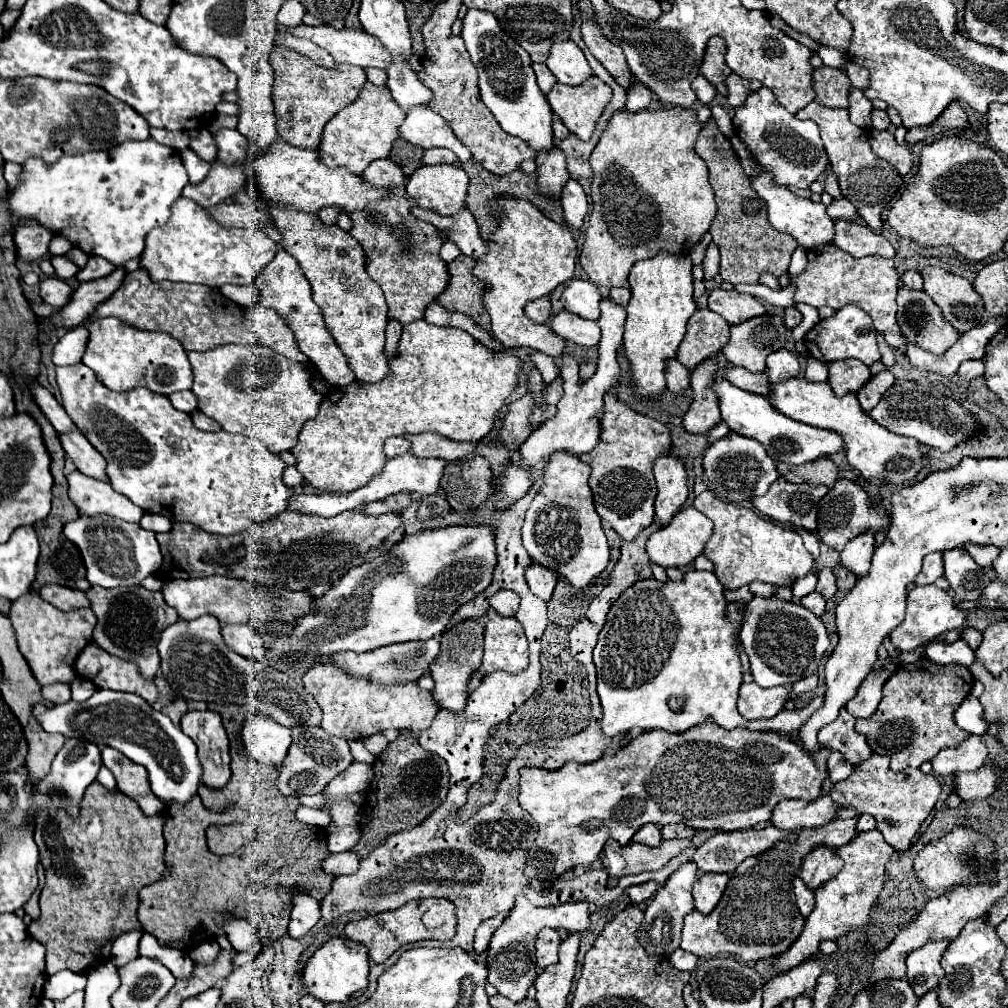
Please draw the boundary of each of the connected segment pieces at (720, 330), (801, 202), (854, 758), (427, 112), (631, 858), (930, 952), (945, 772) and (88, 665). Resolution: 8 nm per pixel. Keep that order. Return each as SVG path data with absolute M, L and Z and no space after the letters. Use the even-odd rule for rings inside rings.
M697 309L687 323L687 333L677 349L677 359L695 369L703 359L719 353L729 341L729 323L711 309Z
M761 167L761 171L755 171L751 175L751 187L767 203L767 215L769 215L771 225L777 231L785 231L791 237L795 237L801 247L815 249L815 247L821 247L821 245L827 245L833 241L833 221L827 215L827 207L821 201L813 203L811 199L803 199L803 197L793 195L787 187L773 183L773 175L769 175L769 171L765 171L763 167Z
M841 709L839 717L833 723L825 725L819 731L818 741L829 749L843 753L851 765L859 765L871 755L871 747L867 745L865 735L855 731L855 717L849 715L845 709Z
M411 107L399 127L399 137L421 149L445 147L453 151L461 163L471 159L471 151L455 137L449 123L429 107Z
M671 839L663 841L659 847L647 847L641 843L629 843L621 847L621 855L625 859L625 867L621 875L635 875L643 871L657 871L661 869L671 857L679 855L683 849L691 847L691 839Z
M933 941L923 945L921 949L909 953L907 957L907 975L905 979L913 987L917 997L923 997L927 991L935 989L939 979L943 977L941 955L947 949L947 941Z
M971 735L959 747L941 749L933 759L933 771L941 777L949 777L961 771L977 771L987 759L987 747L981 735Z
M89 643L75 661L75 671L79 677L89 679L99 689L129 691L141 695L145 701L155 703L159 699L153 681L145 679L137 665L127 663Z

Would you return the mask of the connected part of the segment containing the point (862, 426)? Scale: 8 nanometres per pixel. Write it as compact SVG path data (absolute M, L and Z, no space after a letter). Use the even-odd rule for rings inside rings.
M789 379L787 383L777 383L773 385L773 393L769 397L771 405L781 411L783 415L805 423L813 427L823 427L837 431L845 439L845 453L847 461L861 471L861 475L867 477L877 477L865 485L865 491L879 501L879 487L885 483L885 477L915 477L921 471L921 449L919 441L903 435L895 435L881 427L877 421L873 421L859 405L857 393L849 393L845 397L837 397L833 389L829 387L827 381L823 383L809 383L805 379Z

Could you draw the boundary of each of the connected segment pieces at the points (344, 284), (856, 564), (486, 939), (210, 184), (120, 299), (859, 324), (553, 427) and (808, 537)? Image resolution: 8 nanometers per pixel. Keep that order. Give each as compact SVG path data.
M269 205L269 213L273 223L277 225L279 233L281 233L281 247L297 259L297 263L301 265L307 281L313 287L313 301L321 307L323 317L325 317L325 327L327 331L333 335L337 347L341 347L341 353L345 355L351 371L355 373L355 377L359 381L377 381L383 379L389 373L387 367L387 357L383 353L385 347L385 325L387 325L387 303L383 297L383 291L377 283L373 283L373 279L369 279L367 271L365 271L365 251L363 247L357 243L357 239L353 239L347 231L339 229L337 225L325 225L321 223L321 219L317 215L311 213L297 213L297 211L285 211L279 207Z
M865 532L850 540L840 553L840 563L858 578L865 576L875 551L874 535Z
M495 915L493 919L487 919L485 923L481 923L475 931L475 953L485 953L489 943L491 943L491 937L493 933L497 931L497 927L503 923L505 915Z
M215 163L199 185L187 185L183 195L199 203L201 207L211 207L217 203L223 203L225 199L233 197L237 191L243 189L247 169L241 165L237 167L225 167L223 163Z
M145 269L129 273L125 283L129 284L117 289L105 303L99 303L89 321L101 317L117 317L119 321L143 331L163 331L175 337L185 351L207 351L225 343L259 343L259 339L255 339L247 327L245 307L229 301L227 297L221 301L221 293L213 287L197 287L191 283L153 283L149 275L145 275Z
M847 305L845 309L835 311L833 317L819 321L807 335L805 335L805 345L807 351L819 359L819 361L837 361L837 359L859 359L865 365L871 365L875 361L881 359L879 349L877 349L877 341L875 341L875 327L871 323L871 317L861 311L857 305Z
M611 299L601 301L601 317L599 317L599 327L601 327L601 341L599 341L599 359L597 359L597 371L591 379L581 381L579 377L579 365L575 359L565 357L563 367L561 367L561 377L563 377L563 397L557 403L557 413L553 419L547 419L543 425L539 425L529 439L521 445L519 455L511 459L511 465L503 467L501 473L501 485L503 485L503 499L497 503L497 509L509 507L513 501L523 497L527 489L531 487L531 475L529 467L533 465L545 465L549 455L553 451L567 451L573 455L583 455L589 453L601 437L601 411L603 411L603 397L611 389L619 385L619 361L617 361L617 351L623 343L623 323L625 323L625 309L613 303Z
M799 529L799 535L803 537L805 547L807 547L807 551L813 555L813 559L817 559L817 557L819 557L819 541L817 541L815 533L809 533L809 531L805 531L805 529Z

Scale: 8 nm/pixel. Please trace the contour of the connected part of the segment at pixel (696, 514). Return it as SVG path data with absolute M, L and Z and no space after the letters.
M685 507L679 513L675 513L673 521L667 527L661 527L655 531L647 541L647 553L649 559L661 567L683 567L689 565L705 547L713 533L713 521L707 519L701 511L695 507Z

